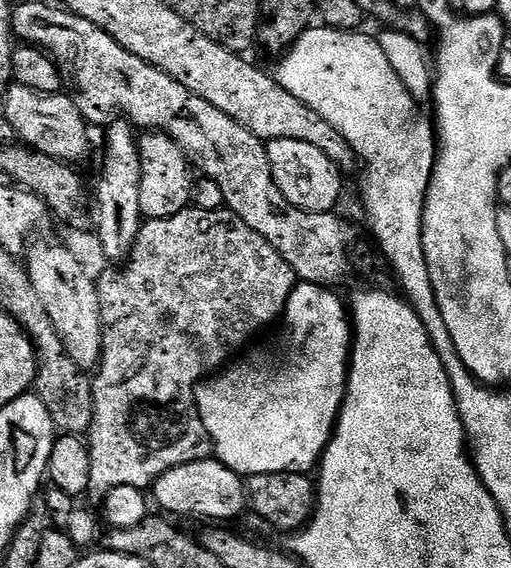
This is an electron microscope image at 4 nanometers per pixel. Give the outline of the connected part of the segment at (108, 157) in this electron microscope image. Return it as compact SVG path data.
M125 119L115 120L105 133L106 154L102 157L102 174L98 177L98 245L110 260L107 262L124 263L144 224L140 211L139 138L135 126Z

